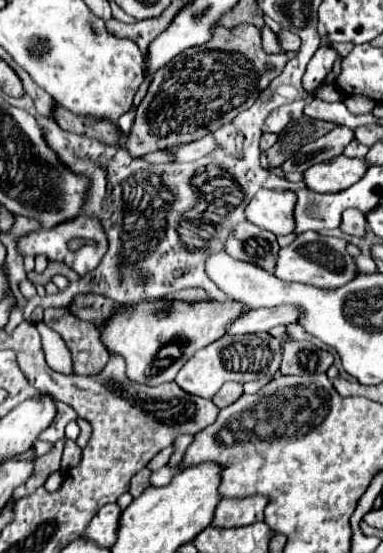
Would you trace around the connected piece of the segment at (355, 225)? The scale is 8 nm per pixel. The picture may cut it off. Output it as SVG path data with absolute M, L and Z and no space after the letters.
M346 209L342 213L342 223L340 223L340 229L348 235L356 235L360 237L364 231L366 231L366 217L364 213L360 213L358 209Z

